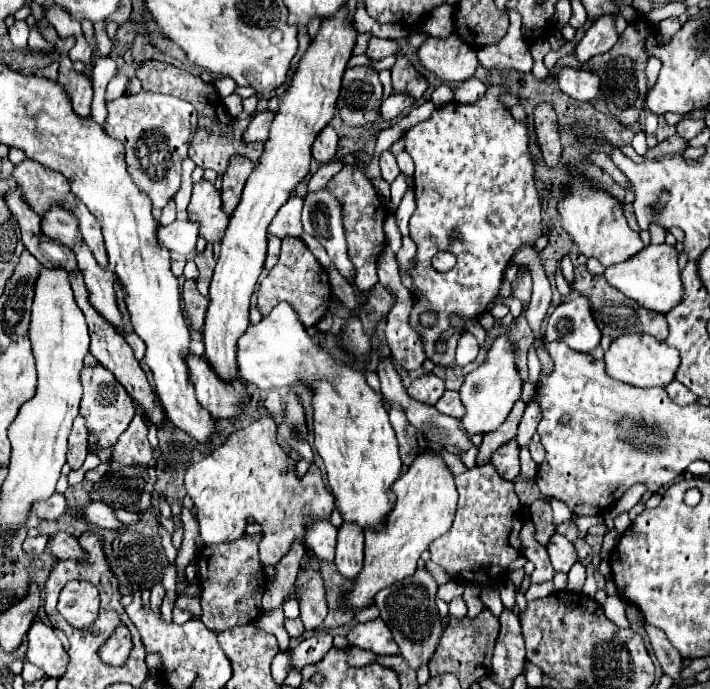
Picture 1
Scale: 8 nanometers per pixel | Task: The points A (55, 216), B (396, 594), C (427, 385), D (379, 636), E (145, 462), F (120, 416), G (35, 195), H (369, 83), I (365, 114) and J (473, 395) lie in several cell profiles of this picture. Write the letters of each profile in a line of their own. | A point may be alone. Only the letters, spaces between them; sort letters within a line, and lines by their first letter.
A
B
C
D
E
F
G
H I
J

